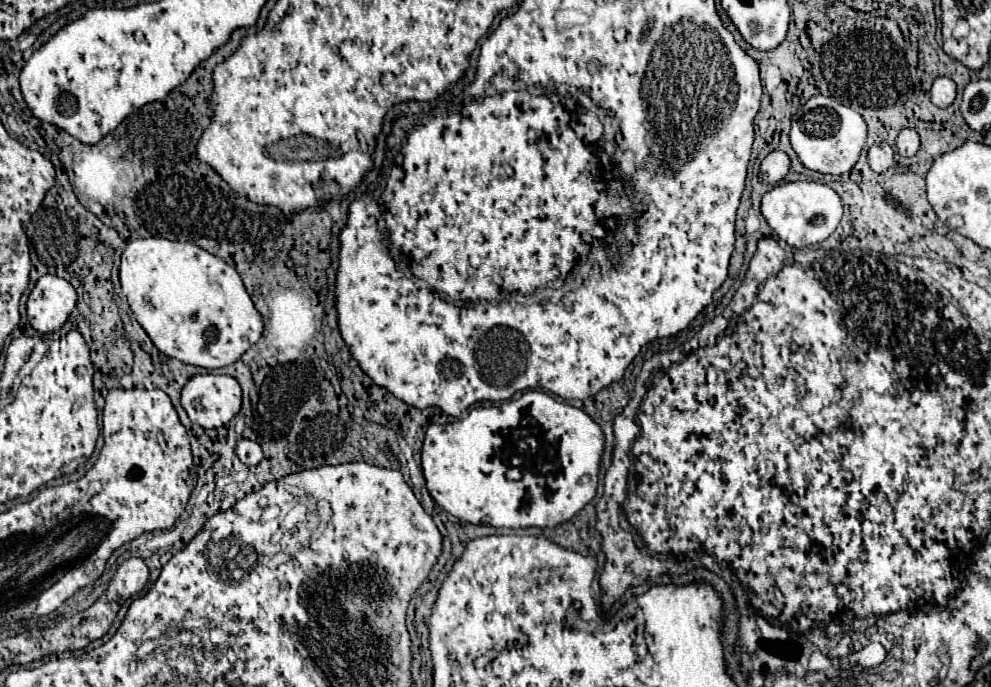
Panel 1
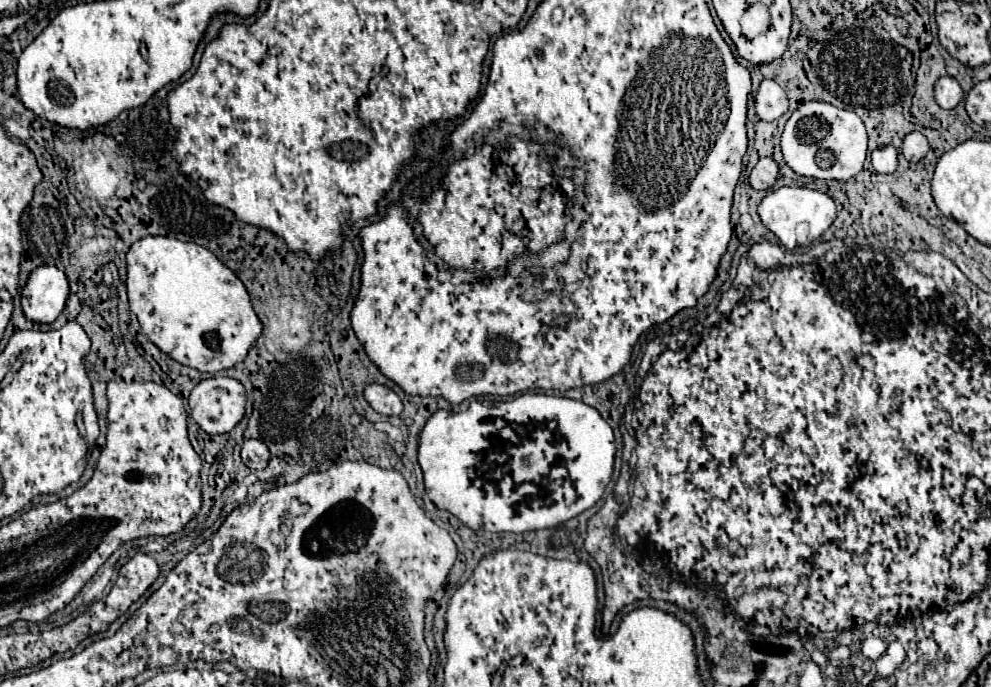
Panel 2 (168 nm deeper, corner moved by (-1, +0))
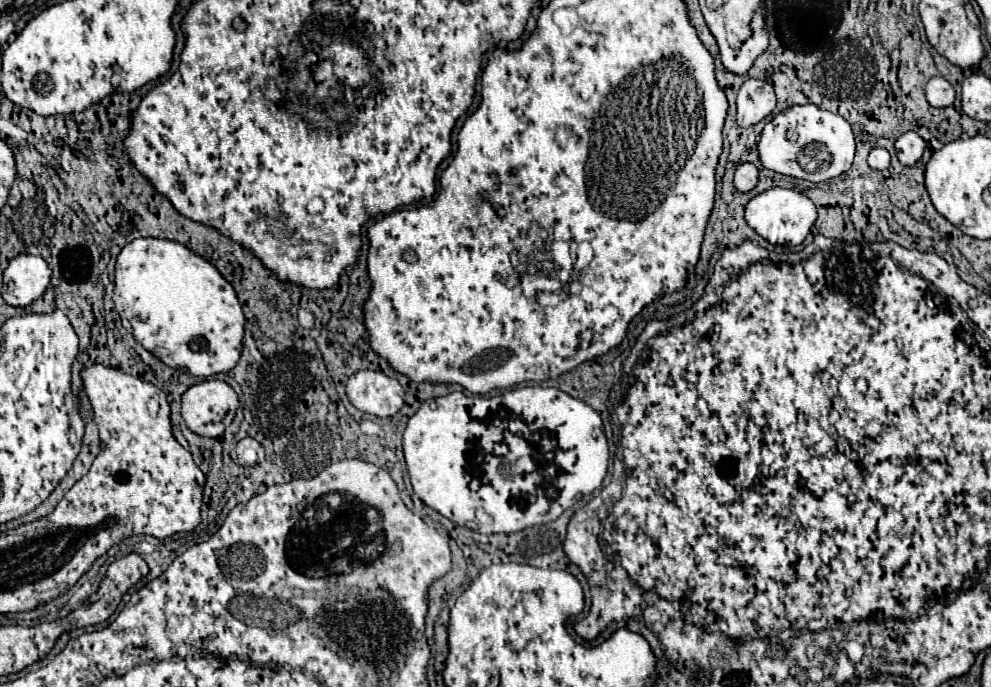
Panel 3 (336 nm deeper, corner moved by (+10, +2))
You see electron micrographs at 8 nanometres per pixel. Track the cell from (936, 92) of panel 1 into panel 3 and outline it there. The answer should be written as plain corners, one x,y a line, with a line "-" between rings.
932,77
926,85
926,99
932,107
950,107
954,103
954,87
944,77

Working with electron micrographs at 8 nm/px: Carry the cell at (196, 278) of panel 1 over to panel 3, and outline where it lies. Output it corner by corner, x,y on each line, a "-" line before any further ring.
140,237
122,247
114,271
114,305
130,321
134,339
172,369
182,369
196,377
212,377
230,371
240,359
244,313
234,289
214,265
176,241

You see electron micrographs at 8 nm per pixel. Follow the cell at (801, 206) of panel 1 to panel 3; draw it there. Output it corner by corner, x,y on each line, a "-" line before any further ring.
768,189
764,193
758,193
752,197
746,205
746,223
770,245
780,245
786,249
796,249
802,245
806,235
810,233
814,221
816,221
816,205
802,193
794,189

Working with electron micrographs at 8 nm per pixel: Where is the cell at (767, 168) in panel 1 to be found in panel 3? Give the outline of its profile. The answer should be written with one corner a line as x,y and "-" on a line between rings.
742,163
738,165
736,173
734,173
734,187
740,193
746,193
750,189
754,189
758,183
758,169
752,163

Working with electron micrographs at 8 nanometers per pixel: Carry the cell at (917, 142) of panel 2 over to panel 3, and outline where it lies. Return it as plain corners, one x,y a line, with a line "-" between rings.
908,131
900,135
896,141
896,155
900,163
906,167
914,167
922,159
924,149
926,149
926,141
916,131

